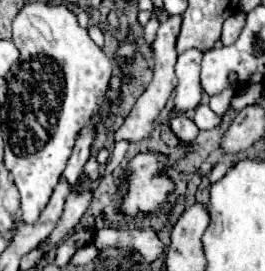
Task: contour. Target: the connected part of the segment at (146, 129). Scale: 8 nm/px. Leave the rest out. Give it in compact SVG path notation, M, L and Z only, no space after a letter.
M169 16L167 22L163 22L157 30L157 38L153 42L153 60L155 60L155 74L153 74L153 80L149 82L147 90L137 98L131 114L125 118L123 126L115 132L115 142L117 140L129 140L129 142L137 142L137 140L143 140L151 134L153 130L153 120L159 116L159 112L163 110L165 102L169 100L173 88L177 86L177 78L175 78L175 62L177 62L177 52L175 52L175 40L177 40L177 34L181 30L181 16Z

